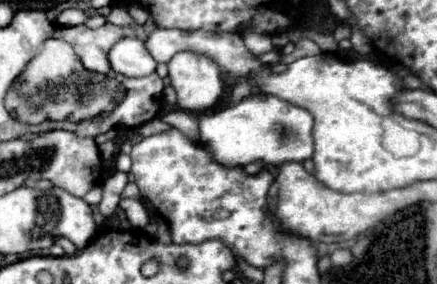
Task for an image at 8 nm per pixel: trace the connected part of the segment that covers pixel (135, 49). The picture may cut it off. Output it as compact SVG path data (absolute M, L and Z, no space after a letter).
M122 39L110 53L112 69L124 77L146 77L156 71L156 61L140 39Z

